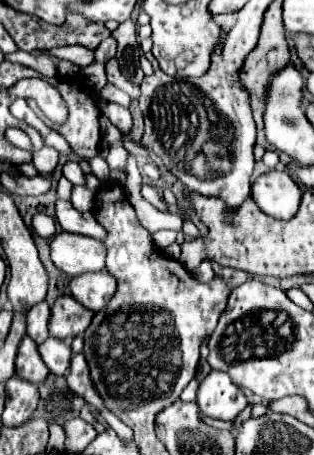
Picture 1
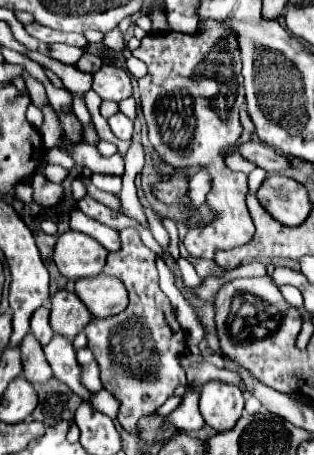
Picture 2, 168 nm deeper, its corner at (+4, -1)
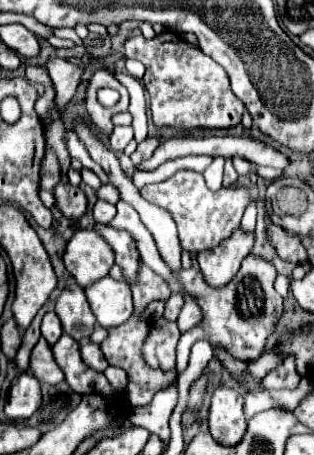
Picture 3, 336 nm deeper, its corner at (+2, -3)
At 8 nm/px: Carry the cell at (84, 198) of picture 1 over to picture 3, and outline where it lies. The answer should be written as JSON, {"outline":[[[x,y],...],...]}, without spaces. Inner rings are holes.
{"outline":[[[97,201],[95,205],[93,205],[93,217],[95,217],[95,221],[97,223],[111,223],[111,219],[115,217],[115,205],[111,205],[111,203],[107,203],[107,201]]]}

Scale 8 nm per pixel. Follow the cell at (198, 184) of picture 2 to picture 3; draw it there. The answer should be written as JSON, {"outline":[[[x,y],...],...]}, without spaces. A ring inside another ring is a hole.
{"outline":[[[217,157],[209,167],[207,171],[203,171],[203,177],[205,177],[205,183],[211,191],[219,191],[221,189],[221,181],[223,181],[223,163],[225,159],[223,157]]]}

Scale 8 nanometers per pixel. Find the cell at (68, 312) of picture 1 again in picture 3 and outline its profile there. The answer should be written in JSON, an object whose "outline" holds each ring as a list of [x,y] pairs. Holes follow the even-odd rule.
{"outline":[[[69,285],[55,301],[55,313],[63,325],[63,331],[75,341],[89,337],[95,329],[95,317],[87,303],[87,297],[79,285]]]}

